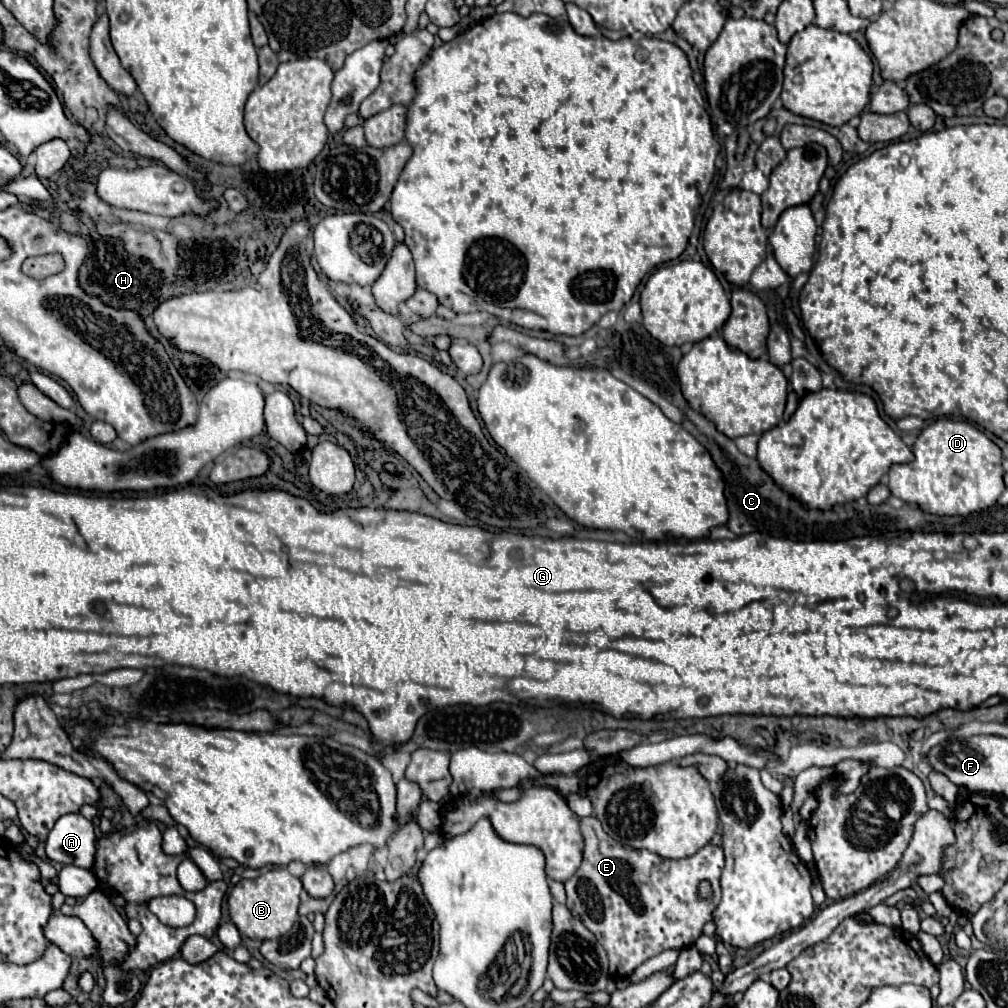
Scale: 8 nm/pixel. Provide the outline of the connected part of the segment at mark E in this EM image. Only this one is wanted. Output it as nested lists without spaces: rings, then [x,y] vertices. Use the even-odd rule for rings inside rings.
[[[596,816],[580,818],[580,832],[584,836],[584,858],[580,868],[572,878],[564,882],[566,888],[566,906],[578,914],[580,922],[598,938],[598,942],[608,952],[610,960],[610,978],[620,980],[628,978],[642,962],[658,956],[664,950],[682,950],[692,946],[706,922],[712,920],[712,912],[720,904],[720,874],[724,868],[724,852],[718,844],[706,844],[694,856],[682,860],[662,858],[650,850],[636,850],[622,842],[610,838]],[[708,880],[714,888],[712,900],[698,898],[698,884]]]

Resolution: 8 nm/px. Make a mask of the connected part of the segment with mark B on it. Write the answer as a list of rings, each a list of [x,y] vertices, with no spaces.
[[[270,868],[262,872],[256,880],[240,880],[230,896],[228,908],[230,918],[240,930],[240,934],[252,940],[270,940],[284,936],[298,918],[298,902],[300,902],[302,882],[300,878],[292,876],[286,868]]]

